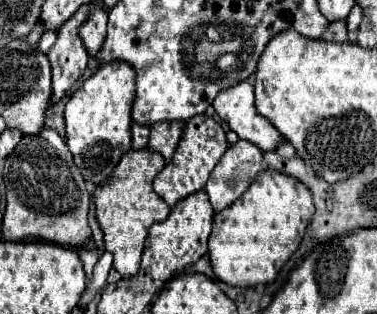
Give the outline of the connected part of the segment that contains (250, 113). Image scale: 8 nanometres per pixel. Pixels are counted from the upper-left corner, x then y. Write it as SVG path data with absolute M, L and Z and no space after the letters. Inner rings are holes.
M247 81L221 91L213 107L217 115L239 135L239 139L257 145L261 151L275 151L283 143L279 131L275 131L275 127L257 113L253 87Z

